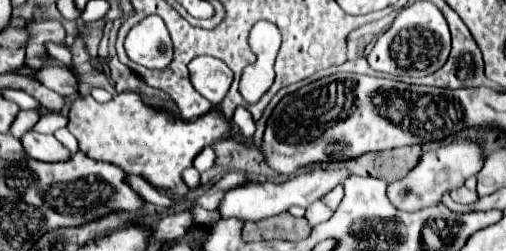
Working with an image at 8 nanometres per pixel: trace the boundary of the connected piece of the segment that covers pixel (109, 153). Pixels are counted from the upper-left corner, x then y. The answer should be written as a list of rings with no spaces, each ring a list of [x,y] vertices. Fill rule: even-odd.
[[[214,58],[214,74],[206,74],[206,78],[194,82],[194,88],[210,100],[214,108],[192,122],[176,118],[168,110],[148,106],[140,94],[126,92],[106,104],[96,102],[92,96],[78,98],[70,108],[68,128],[86,156],[116,164],[124,172],[144,178],[152,186],[164,186],[176,194],[186,194],[190,188],[184,182],[182,172],[192,166],[192,160],[202,152],[202,148],[224,138],[234,138],[232,122],[218,112],[218,104],[226,94],[226,84],[230,84],[230,68],[222,60]]]

